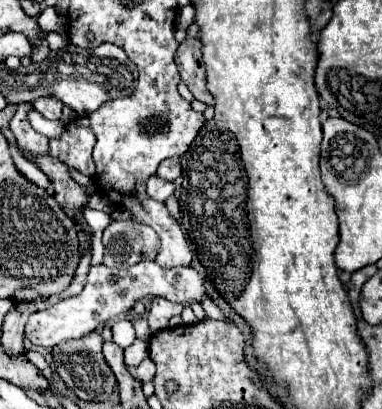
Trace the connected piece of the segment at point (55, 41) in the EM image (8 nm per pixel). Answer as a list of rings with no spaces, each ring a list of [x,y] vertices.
[[[47,33],[47,43],[51,51],[58,51],[69,44],[68,36],[65,33]]]

